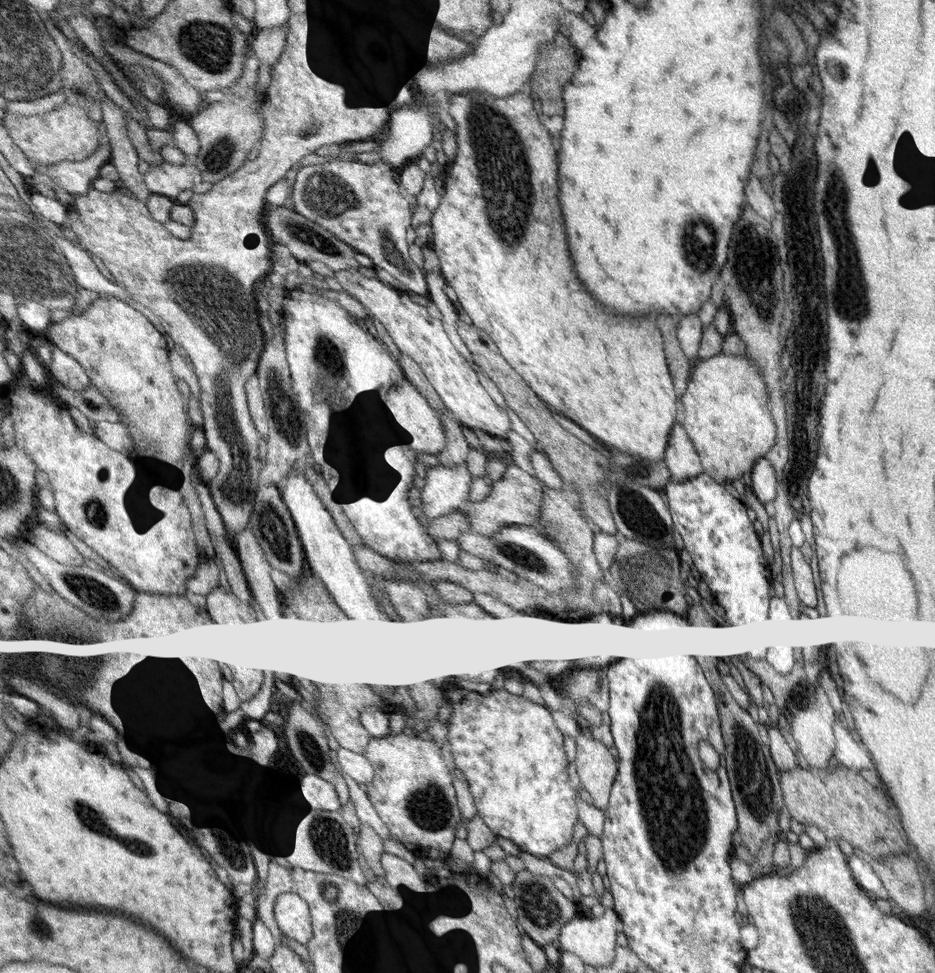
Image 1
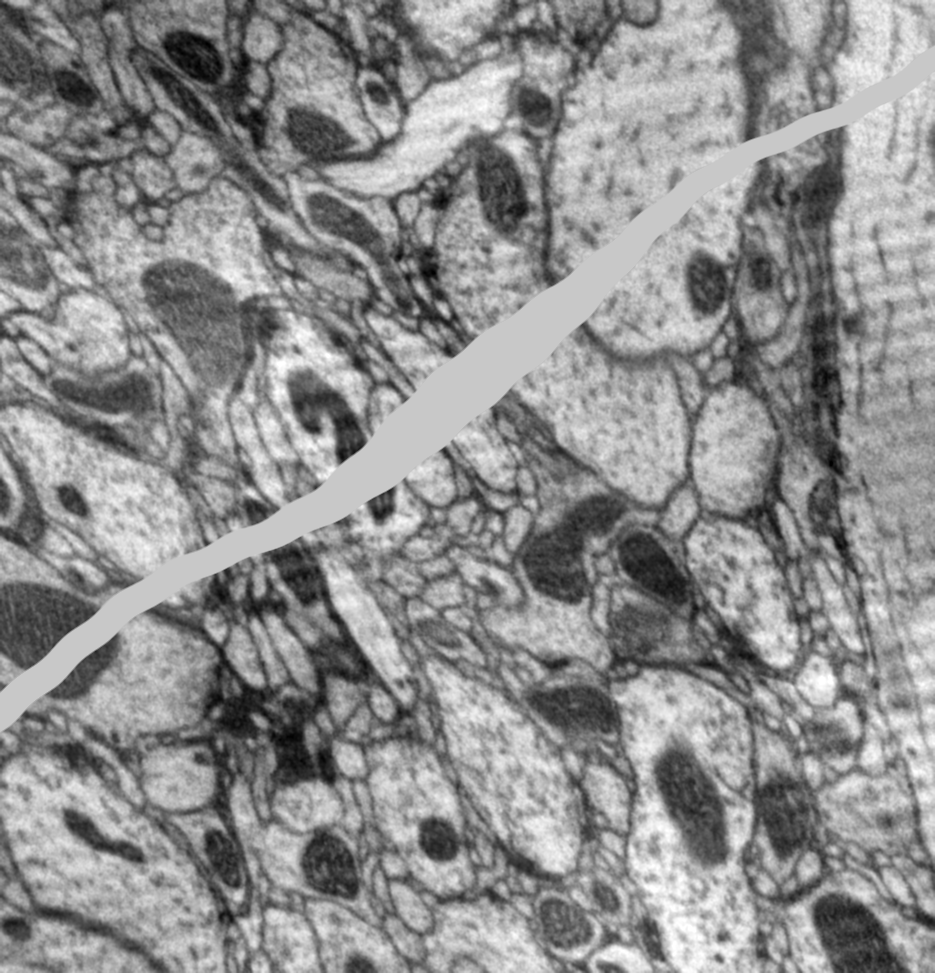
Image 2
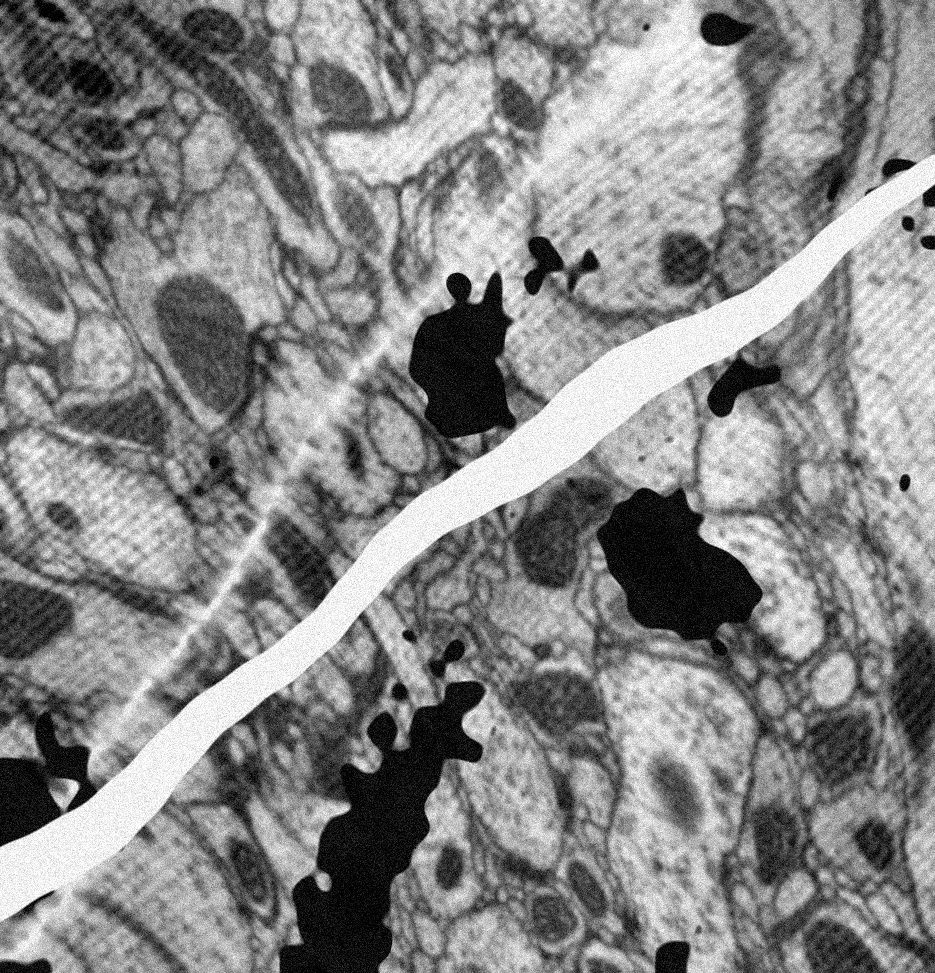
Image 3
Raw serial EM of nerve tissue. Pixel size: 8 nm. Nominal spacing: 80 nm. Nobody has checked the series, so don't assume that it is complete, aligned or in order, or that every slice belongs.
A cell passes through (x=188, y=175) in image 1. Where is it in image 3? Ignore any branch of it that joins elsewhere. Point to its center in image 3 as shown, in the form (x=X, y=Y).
(x=165, y=157)

